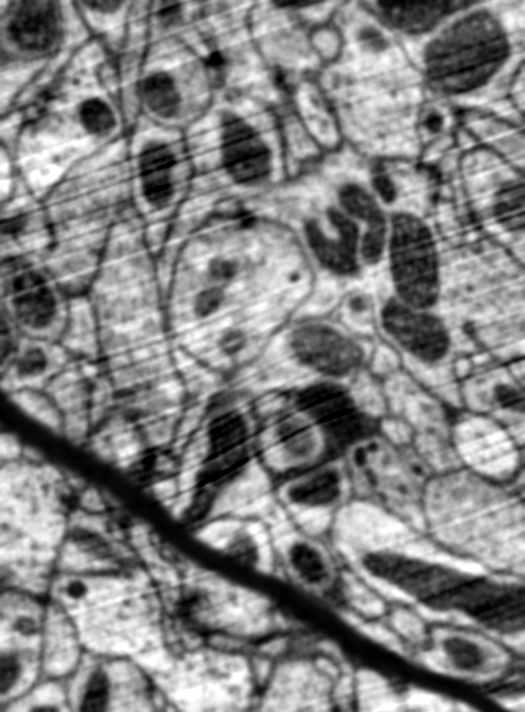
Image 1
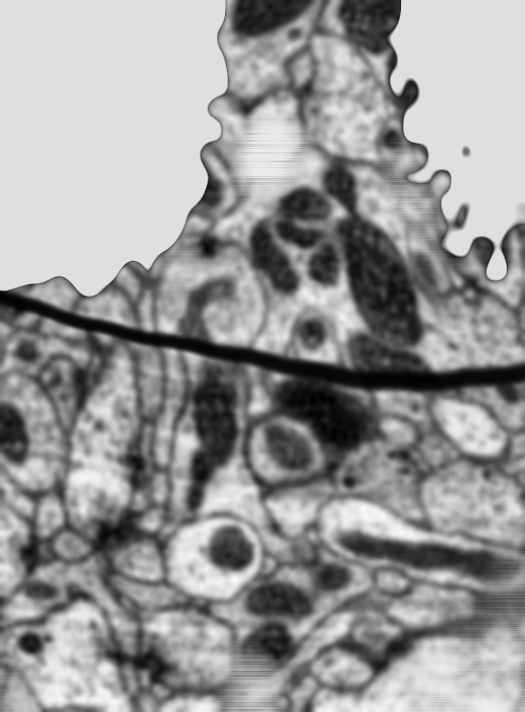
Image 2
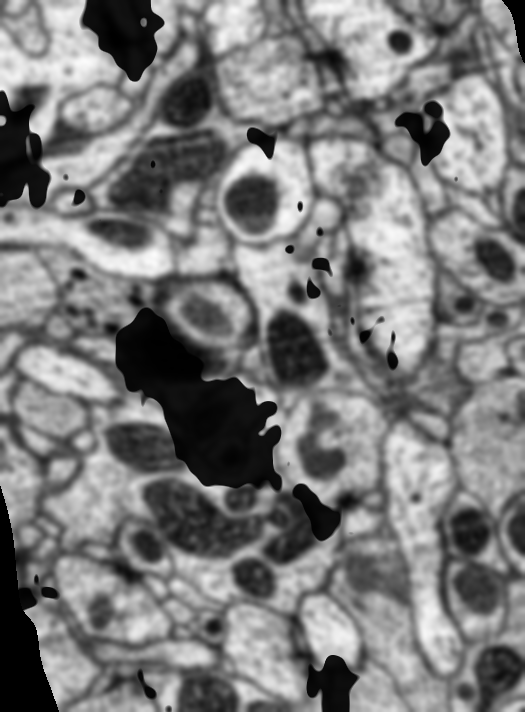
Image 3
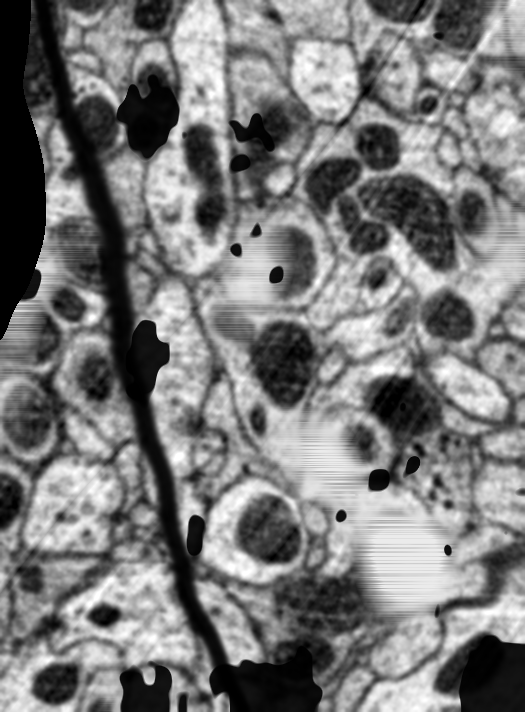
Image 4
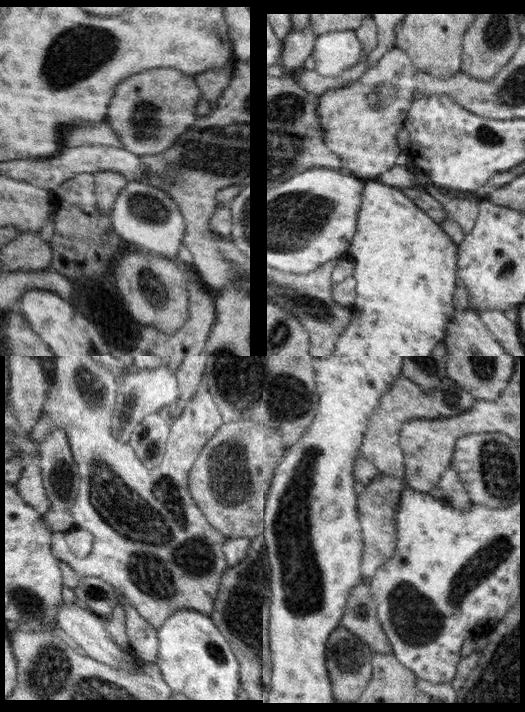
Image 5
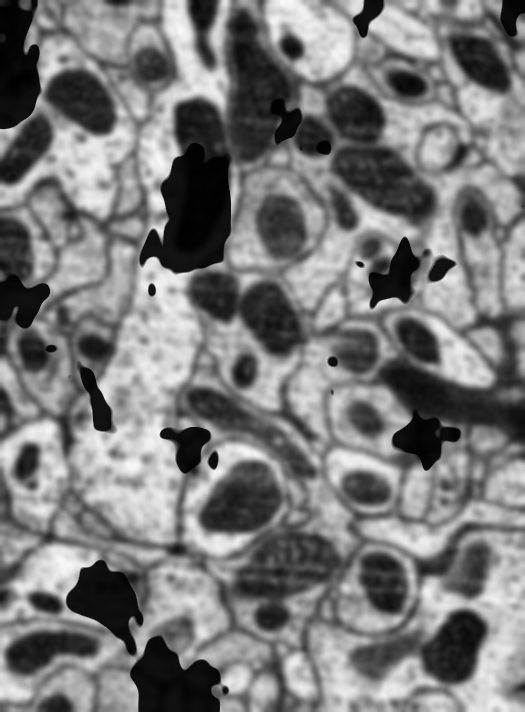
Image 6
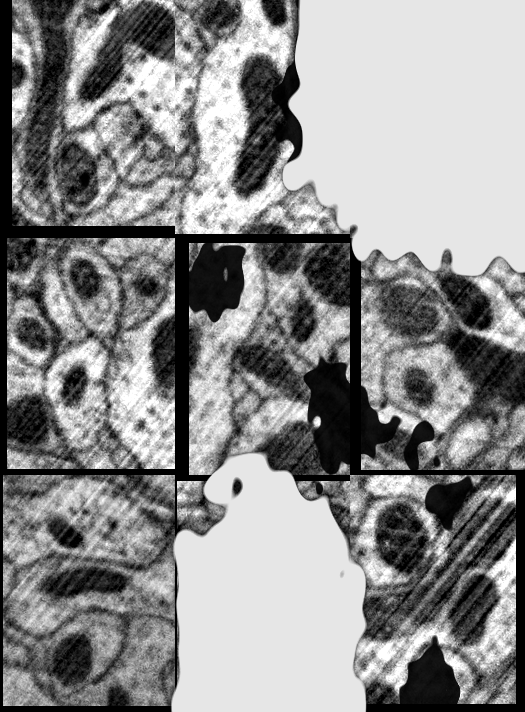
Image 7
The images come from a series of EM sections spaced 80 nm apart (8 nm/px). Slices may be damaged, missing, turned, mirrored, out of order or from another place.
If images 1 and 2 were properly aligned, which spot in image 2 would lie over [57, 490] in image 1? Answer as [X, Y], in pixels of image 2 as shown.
[11, 543]

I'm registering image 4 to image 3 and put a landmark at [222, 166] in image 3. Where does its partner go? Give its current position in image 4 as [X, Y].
[292, 580]

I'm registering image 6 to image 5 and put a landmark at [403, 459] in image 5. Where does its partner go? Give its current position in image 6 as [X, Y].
[103, 247]

